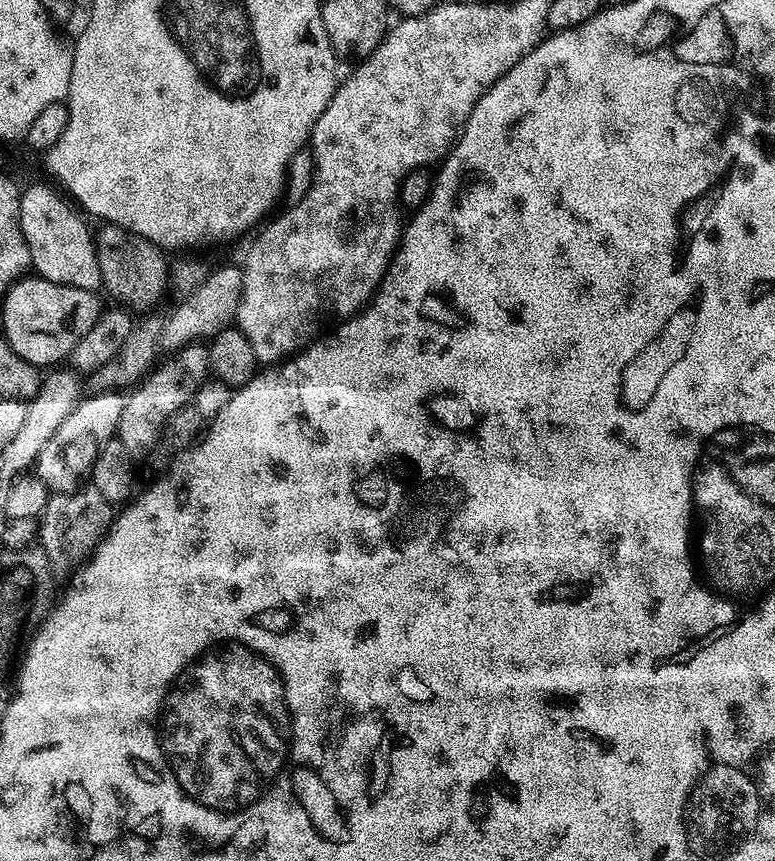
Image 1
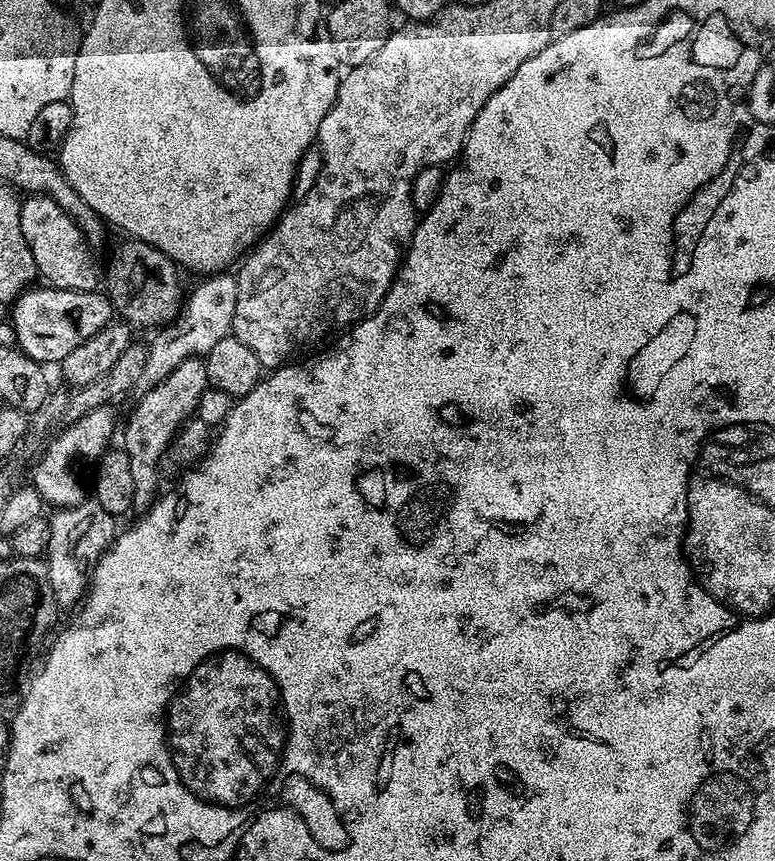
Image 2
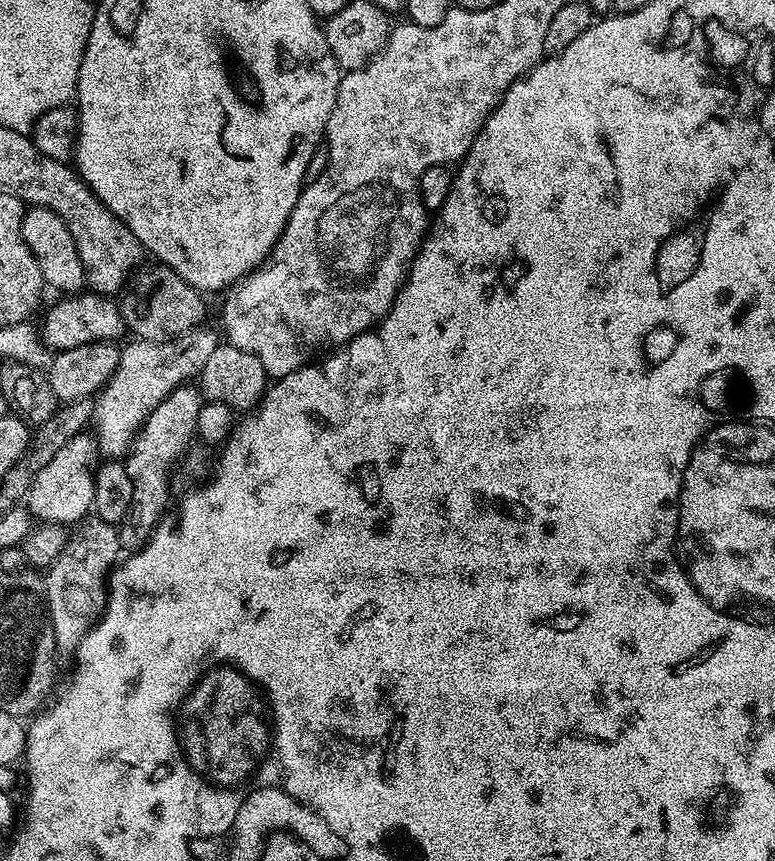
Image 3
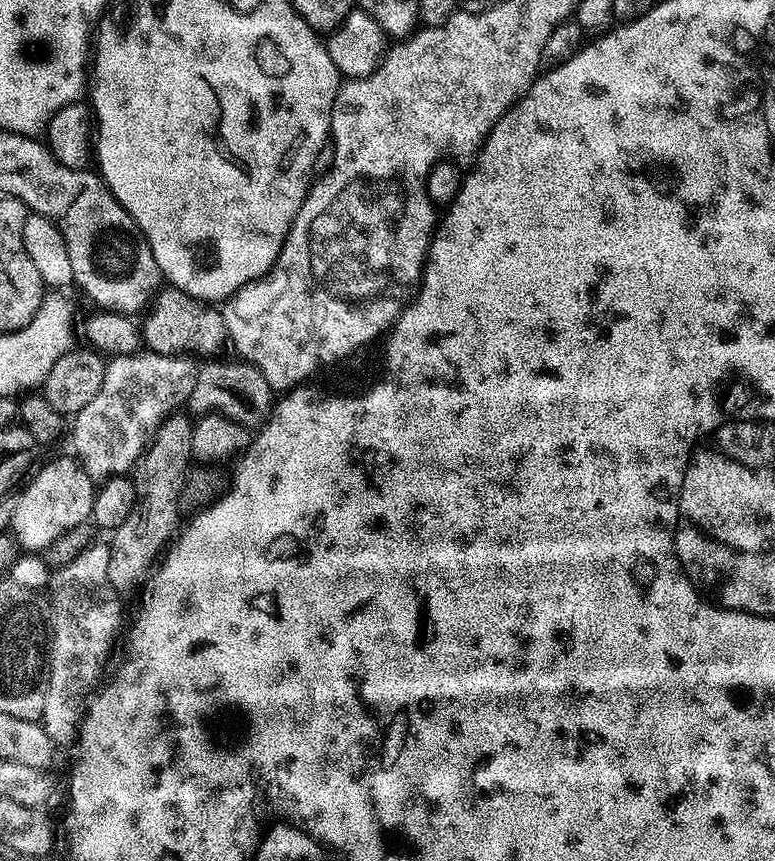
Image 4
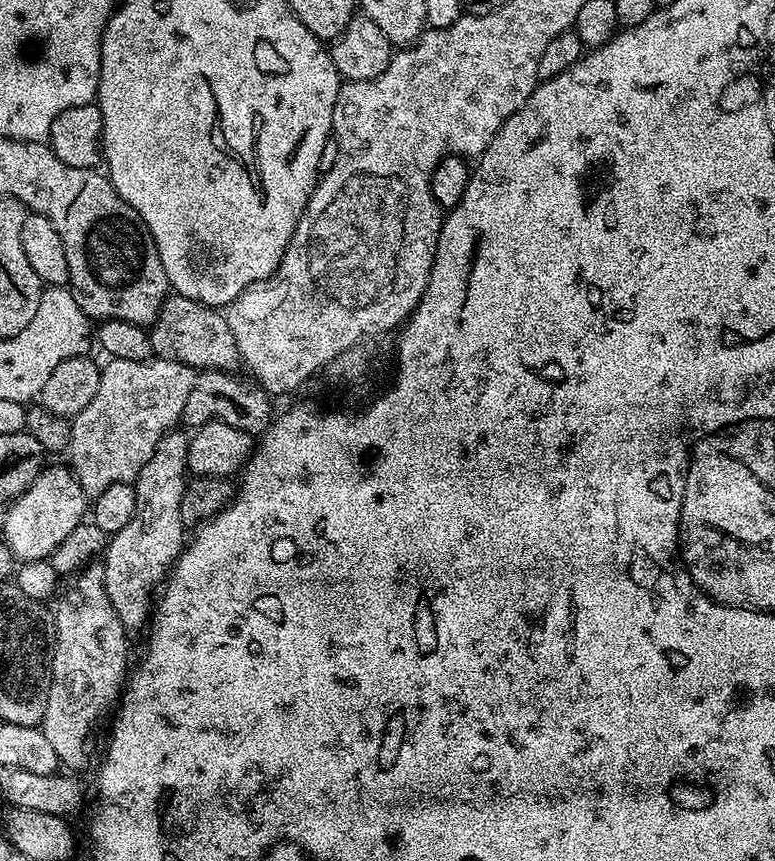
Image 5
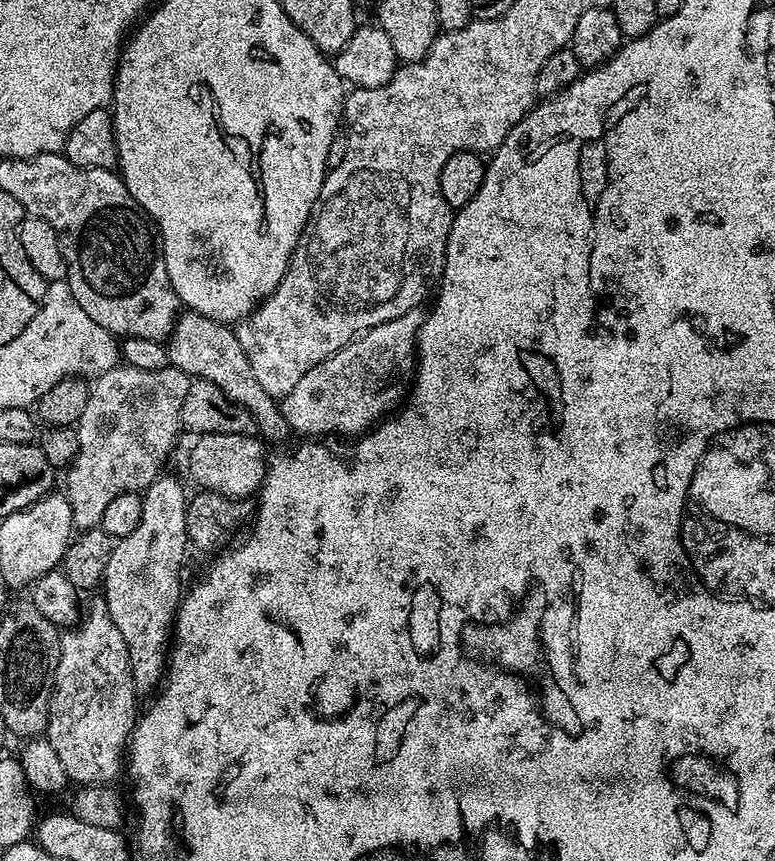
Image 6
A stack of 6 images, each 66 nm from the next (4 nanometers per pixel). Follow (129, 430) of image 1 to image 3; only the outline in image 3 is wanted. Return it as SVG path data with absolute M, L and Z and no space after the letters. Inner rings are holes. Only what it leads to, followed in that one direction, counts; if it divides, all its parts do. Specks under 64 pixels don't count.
M181 386L171 392L158 406L150 410L146 422L138 430L132 447L123 461L126 474L130 474L130 482L134 482L134 502L126 518L118 526L120 543L125 549L135 550L151 538L153 530L160 523L170 500L170 477L177 467L181 456L197 435L198 412L202 405L199 387Z

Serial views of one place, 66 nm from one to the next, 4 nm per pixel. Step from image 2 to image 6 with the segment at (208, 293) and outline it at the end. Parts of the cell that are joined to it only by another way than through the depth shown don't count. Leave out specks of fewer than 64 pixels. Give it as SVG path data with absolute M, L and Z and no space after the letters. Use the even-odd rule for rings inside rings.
M117 366L106 370L101 376L95 377L94 383L90 388L90 395L86 402L86 410L82 410L82 418L74 425L78 434L78 454L68 465L66 475L68 475L68 489L66 495L70 502L70 510L72 511L72 522L77 529L87 530L99 525L102 514L106 514L106 506L110 506L110 501L118 498L118 494L126 494L127 492L143 493L144 489L154 483L156 479L165 471L164 463L168 460L168 455L172 452L172 447L176 444L176 435L182 432L180 423L180 415L182 414L182 401L186 399L186 394L190 391L193 377L187 376L182 370L174 367L163 368L162 370L138 370L127 366Z

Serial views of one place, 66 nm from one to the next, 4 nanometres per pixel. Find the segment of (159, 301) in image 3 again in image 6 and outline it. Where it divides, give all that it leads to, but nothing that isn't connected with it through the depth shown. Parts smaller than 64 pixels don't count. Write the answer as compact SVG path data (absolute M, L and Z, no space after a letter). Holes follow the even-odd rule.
M181 311L177 315L176 325L172 327L172 334L166 341L166 347L171 367L182 370L187 376L218 386L232 403L242 406L251 414L256 432L261 437L268 436L269 445L280 444L284 435L289 435L290 429L286 418L280 413L277 397L262 390L258 378L254 378L250 358L246 358L246 350L242 350L242 342L238 342L235 331L229 325L197 312Z

